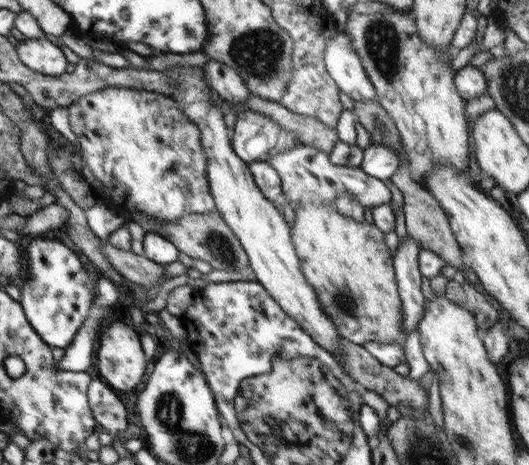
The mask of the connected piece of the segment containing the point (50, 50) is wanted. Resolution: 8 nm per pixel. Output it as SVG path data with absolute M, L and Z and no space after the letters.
M25 38L19 41L16 51L20 62L34 72L53 77L66 73L68 61L63 51L48 38Z

